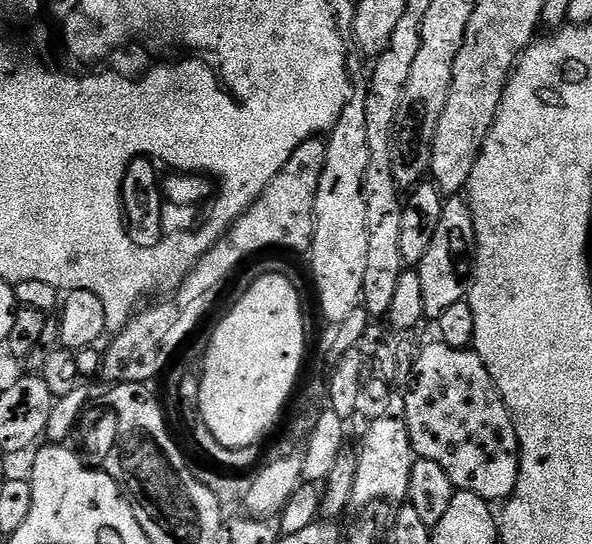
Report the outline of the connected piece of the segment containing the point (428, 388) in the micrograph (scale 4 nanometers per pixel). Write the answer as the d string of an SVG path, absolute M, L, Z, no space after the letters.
M439 342L428 344L412 364L412 377L404 397L404 420L410 430L412 449L421 460L438 462L459 491L469 491L487 502L507 501L515 490L520 470L520 443L512 416L502 402L482 358L474 350L451 348Z

